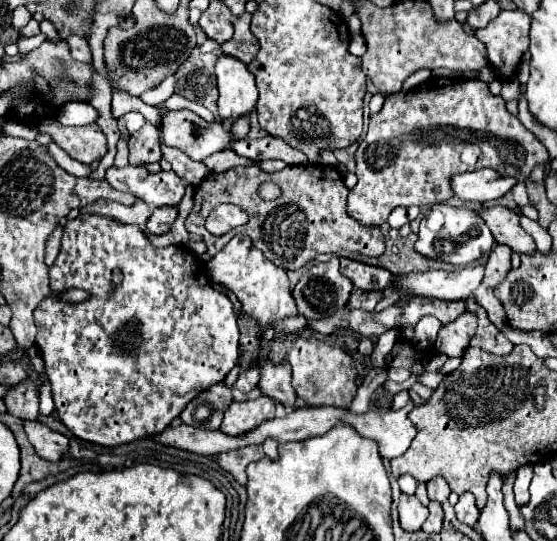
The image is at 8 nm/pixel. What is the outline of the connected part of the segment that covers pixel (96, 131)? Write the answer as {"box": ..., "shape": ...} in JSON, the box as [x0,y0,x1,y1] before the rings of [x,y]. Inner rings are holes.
{"box":[37,119,107,165],"shape":[[[43,119],[37,129],[41,133],[49,133],[61,149],[85,165],[103,159],[107,153],[107,139],[97,123],[83,127],[63,127],[57,123],[57,119]]]}

